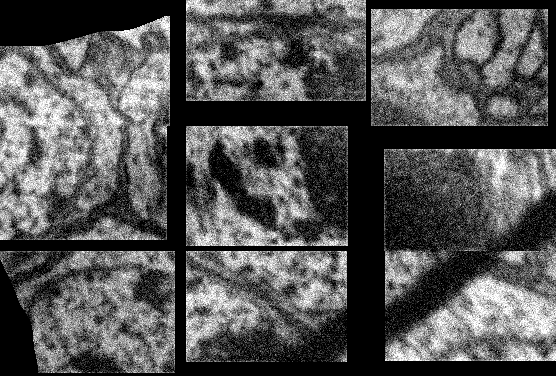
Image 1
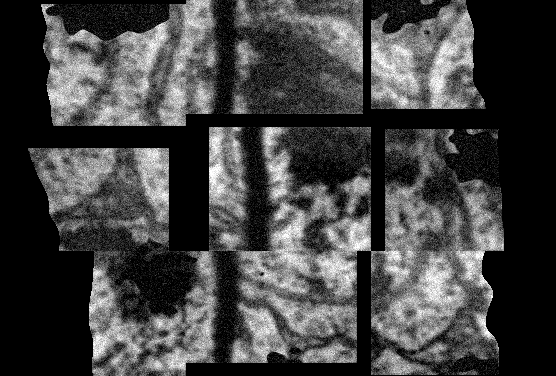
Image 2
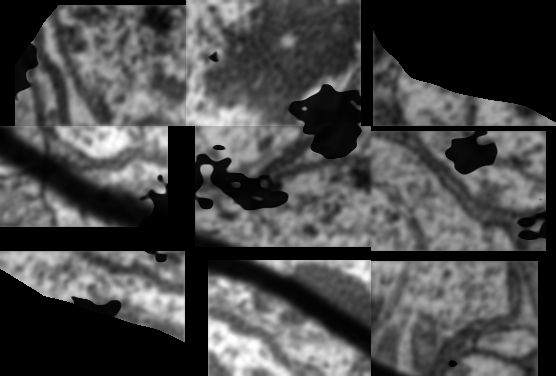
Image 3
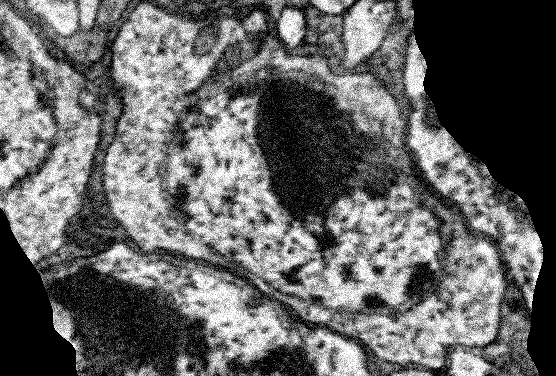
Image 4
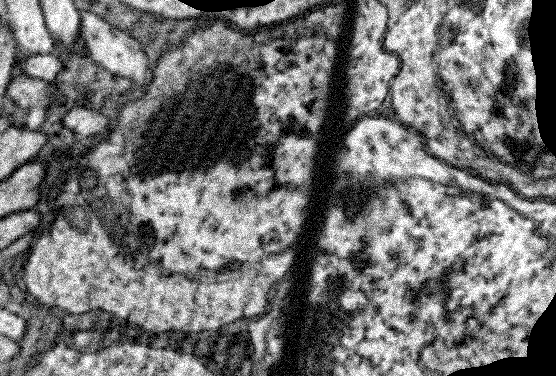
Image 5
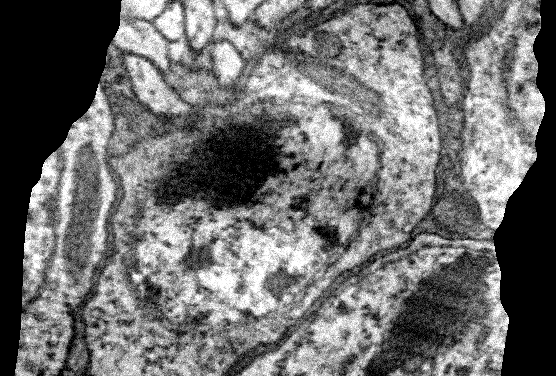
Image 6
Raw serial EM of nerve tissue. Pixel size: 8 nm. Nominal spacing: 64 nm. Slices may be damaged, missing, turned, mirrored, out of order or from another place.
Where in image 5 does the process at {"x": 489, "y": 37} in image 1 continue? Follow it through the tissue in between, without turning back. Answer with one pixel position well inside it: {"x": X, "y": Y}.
{"x": 111, "y": 47}

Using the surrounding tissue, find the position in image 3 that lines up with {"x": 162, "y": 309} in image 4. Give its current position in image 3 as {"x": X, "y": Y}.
{"x": 267, "y": 88}

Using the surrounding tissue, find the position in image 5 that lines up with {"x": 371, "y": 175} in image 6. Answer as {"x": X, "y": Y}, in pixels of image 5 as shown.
{"x": 195, "y": 263}

